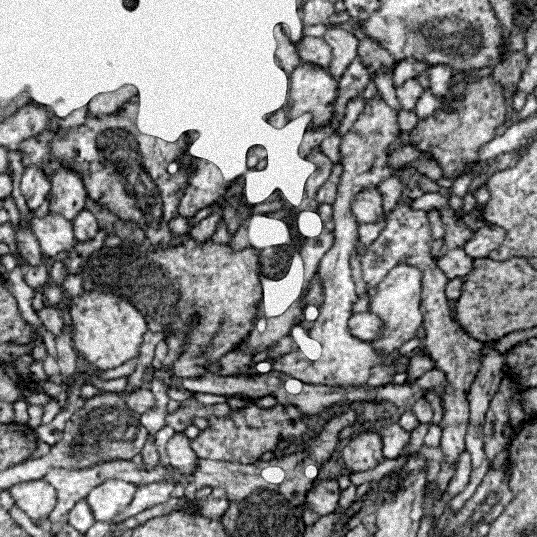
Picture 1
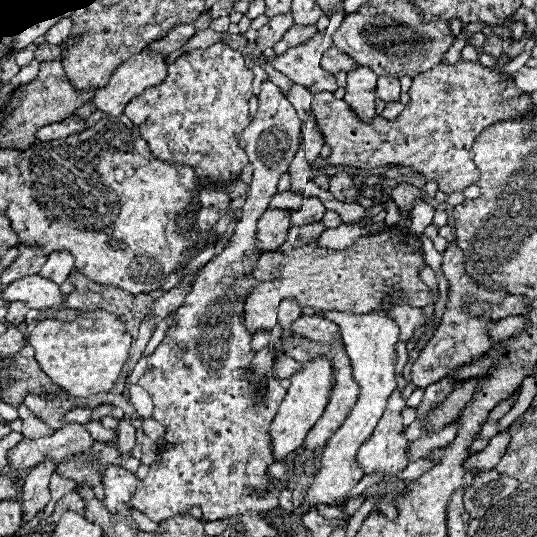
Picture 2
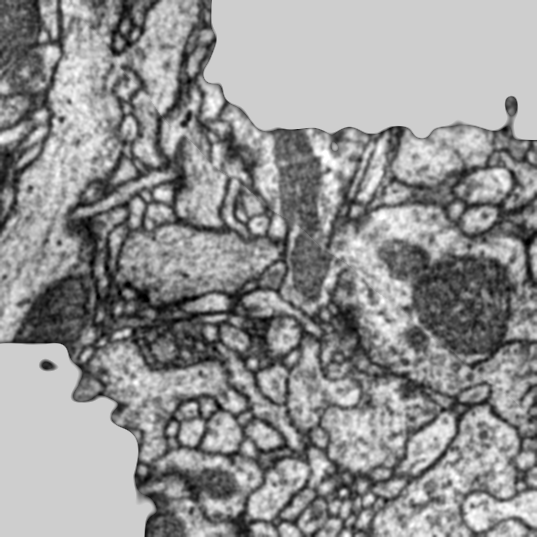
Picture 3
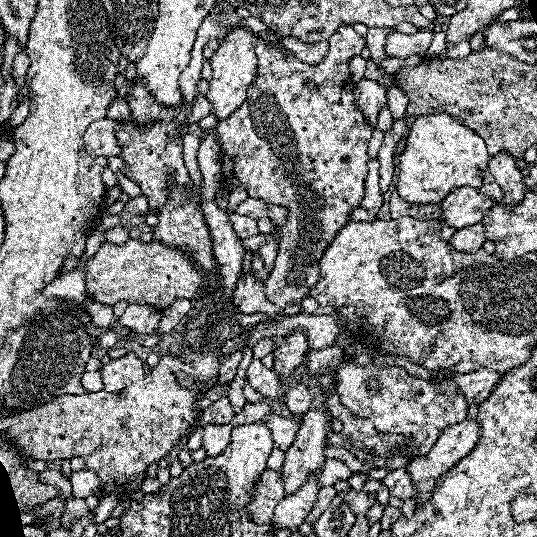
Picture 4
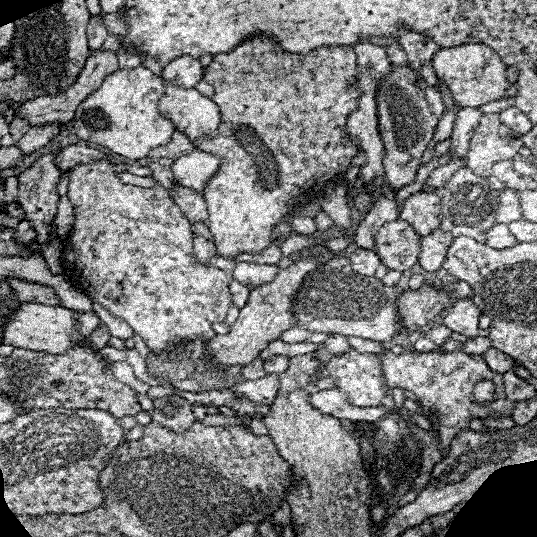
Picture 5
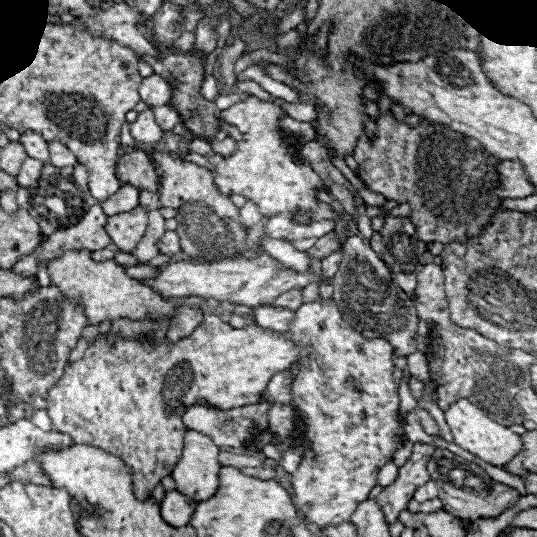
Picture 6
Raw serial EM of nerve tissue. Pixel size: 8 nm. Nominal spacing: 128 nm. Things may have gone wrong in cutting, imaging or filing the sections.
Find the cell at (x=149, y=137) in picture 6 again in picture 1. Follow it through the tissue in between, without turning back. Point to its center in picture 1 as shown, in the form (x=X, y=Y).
(x=408, y=95)

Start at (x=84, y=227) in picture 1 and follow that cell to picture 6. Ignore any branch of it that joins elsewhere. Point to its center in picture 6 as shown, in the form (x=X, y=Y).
(x=176, y=510)

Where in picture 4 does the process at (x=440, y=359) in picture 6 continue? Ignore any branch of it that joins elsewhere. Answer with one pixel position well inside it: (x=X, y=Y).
(x=142, y=108)

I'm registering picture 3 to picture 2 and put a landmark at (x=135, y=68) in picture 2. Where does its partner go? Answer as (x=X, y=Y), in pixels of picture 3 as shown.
(x=438, y=445)

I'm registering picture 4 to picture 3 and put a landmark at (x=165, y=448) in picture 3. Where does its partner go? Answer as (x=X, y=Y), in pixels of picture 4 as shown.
(x=195, y=459)

